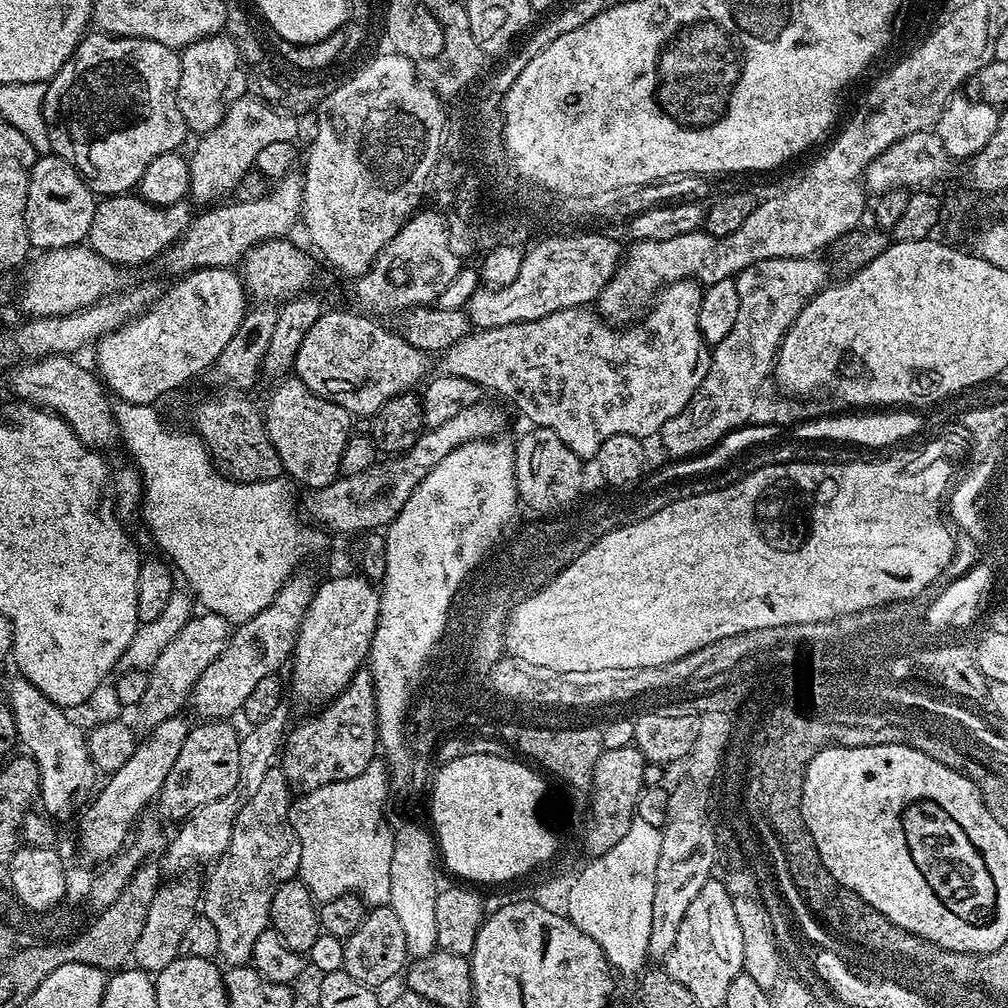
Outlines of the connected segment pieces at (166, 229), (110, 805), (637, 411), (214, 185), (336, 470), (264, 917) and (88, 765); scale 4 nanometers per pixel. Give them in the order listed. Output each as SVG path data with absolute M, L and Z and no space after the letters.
M139 194L103 197L94 210L94 222L90 222L87 247L93 248L102 258L121 266L148 264L152 259L153 263L190 226L194 215L191 206L187 199L167 206L151 204Z
M176 715L158 722L147 729L148 737L137 743L134 754L123 766L103 781L102 787L95 793L94 799L83 809L80 820L80 848L88 860L108 862L113 857L121 855L122 849L129 843L128 831L132 823L140 816L140 811L148 803L159 797L166 777L174 762L178 762L178 753L188 737L189 721L183 720L183 715Z
M689 278L664 285L650 311L635 326L610 326L603 316L587 307L582 307L558 310L554 314L546 314L546 318L538 318L530 322L473 330L458 342L454 342L454 346L445 349L439 357L439 371L445 376L470 378L470 382L479 384L481 389L488 391L489 388L490 391L505 396L529 420L527 422L529 425L554 430L554 434L558 434L558 438L562 438L562 442L566 442L566 446L570 446L570 450L574 450L574 454L578 454L581 461L588 462L596 457L598 450L606 442L606 438L614 438L614 434L630 434L641 438L655 437L662 425L670 422L674 414L678 414L692 401L692 396L698 390L698 386L702 386L702 382L708 377L710 359L710 345L702 338L702 330L698 326L698 310L702 306L703 297L704 288L697 281Z
M251 94L227 105L222 122L218 122L214 130L203 133L197 139L200 141L188 160L191 199L201 200L204 206L208 206L227 197L224 196L227 192L228 195L235 193L240 179L255 169L258 154L265 146L270 146L273 142L293 142L297 139L300 124L296 120L299 119L295 115L281 112Z
M285 378L275 387L262 415L270 442L274 442L278 458L282 458L284 472L308 490L330 486L341 475L342 450L346 450L346 442L354 435L352 413L314 394L299 378Z
M271 767L254 798L238 814L228 849L215 861L216 869L208 880L208 889L203 889L202 915L210 918L218 933L219 959L225 965L251 961L258 934L270 927L274 894L299 873L302 846L294 826L288 821L293 799L294 793L284 781L283 767Z
M12 674L5 682L2 696L14 714L19 743L29 748L25 749L36 760L40 770L38 800L40 804L44 803L43 811L56 822L68 820L72 815L75 817L93 799L98 788L98 769L88 753L85 729L77 725L65 709L50 702L38 686L19 674Z

